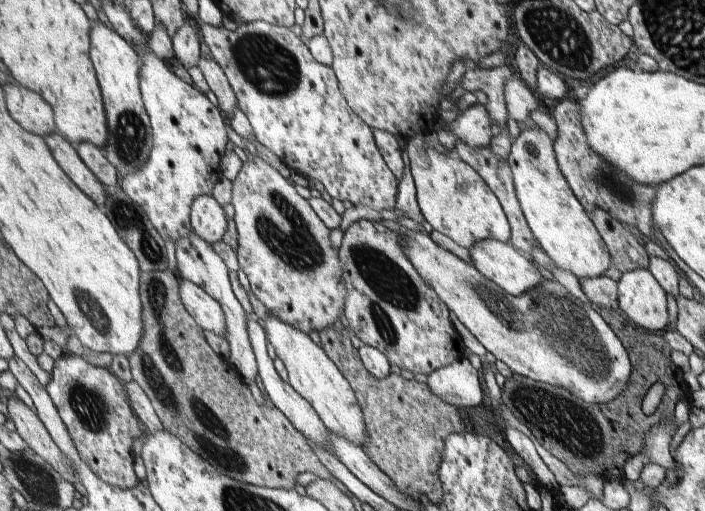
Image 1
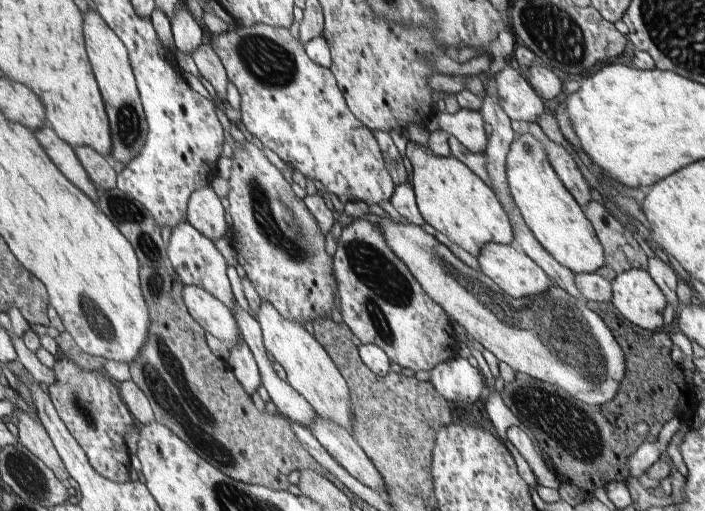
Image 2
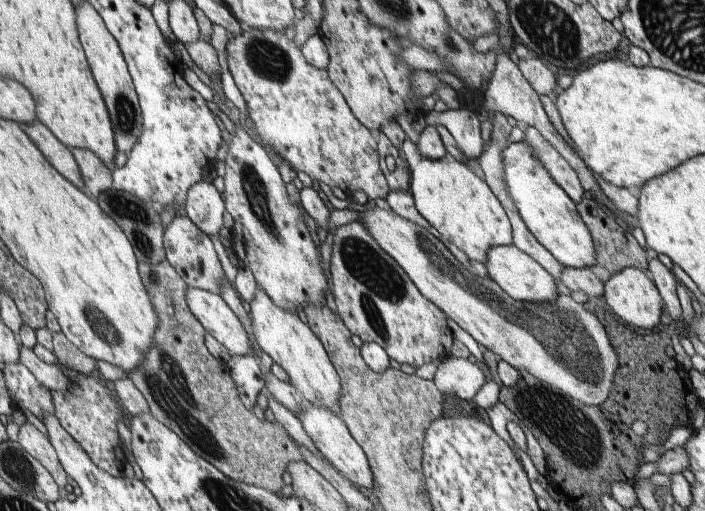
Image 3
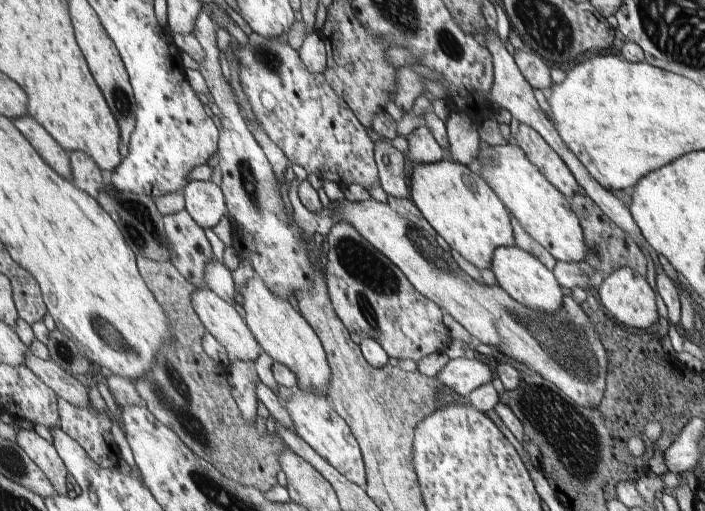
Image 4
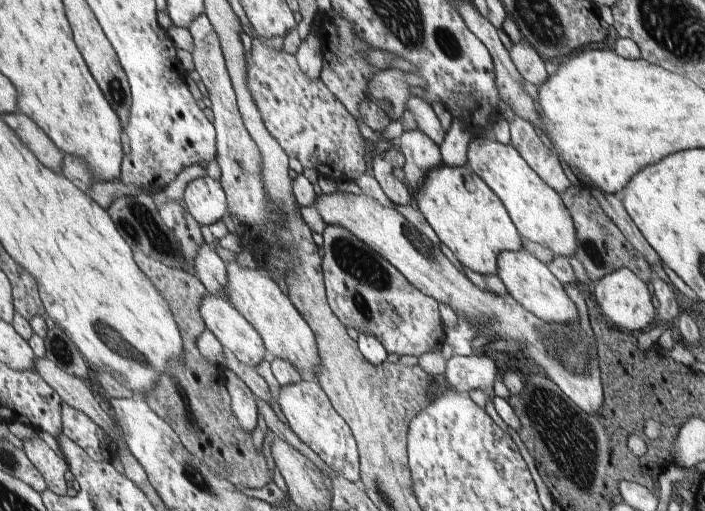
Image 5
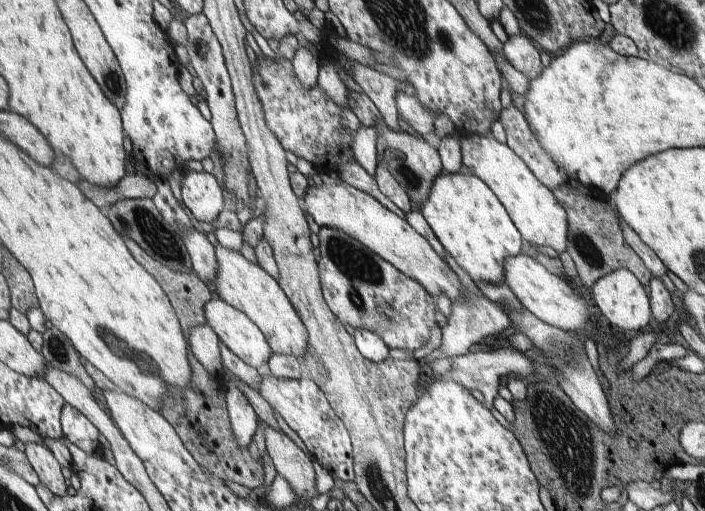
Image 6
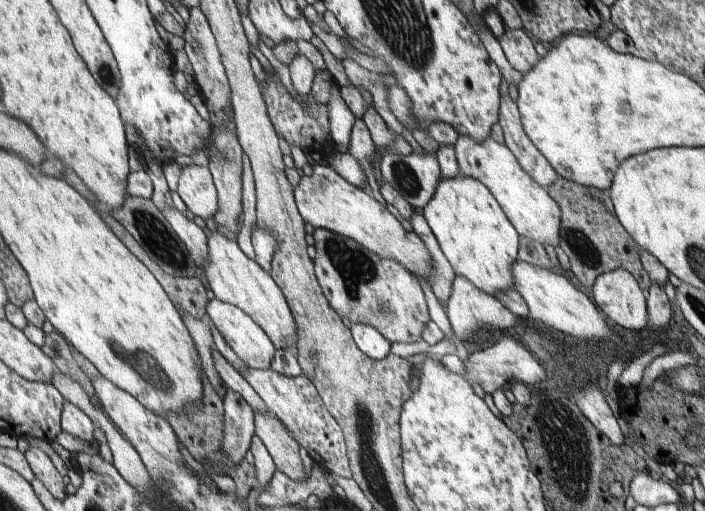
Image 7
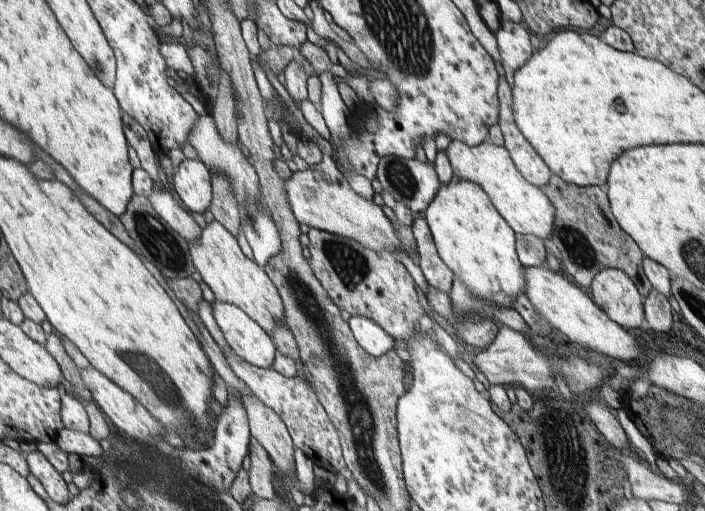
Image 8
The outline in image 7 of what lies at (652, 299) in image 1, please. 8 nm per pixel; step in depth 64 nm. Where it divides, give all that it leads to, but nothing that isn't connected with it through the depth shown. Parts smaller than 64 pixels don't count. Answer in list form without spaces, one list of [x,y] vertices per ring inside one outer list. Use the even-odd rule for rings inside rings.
[[[629,270],[601,274],[592,285],[592,298],[610,324],[618,324],[622,330],[642,330],[648,322],[642,288]]]

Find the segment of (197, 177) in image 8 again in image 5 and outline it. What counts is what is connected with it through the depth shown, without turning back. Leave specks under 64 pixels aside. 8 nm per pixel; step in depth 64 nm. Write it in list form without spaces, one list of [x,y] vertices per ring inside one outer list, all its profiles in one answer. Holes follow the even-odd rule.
[[[202,176],[188,182],[184,190],[184,204],[199,225],[210,226],[226,212],[226,197],[220,181]]]

